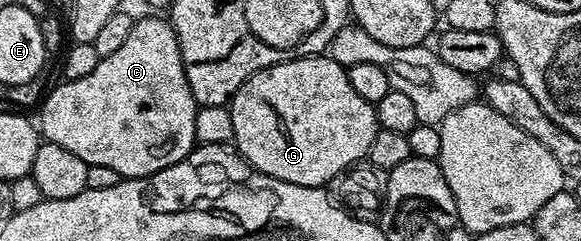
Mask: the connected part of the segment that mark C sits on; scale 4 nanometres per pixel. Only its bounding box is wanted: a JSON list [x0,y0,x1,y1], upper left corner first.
[38,18,198,179]

